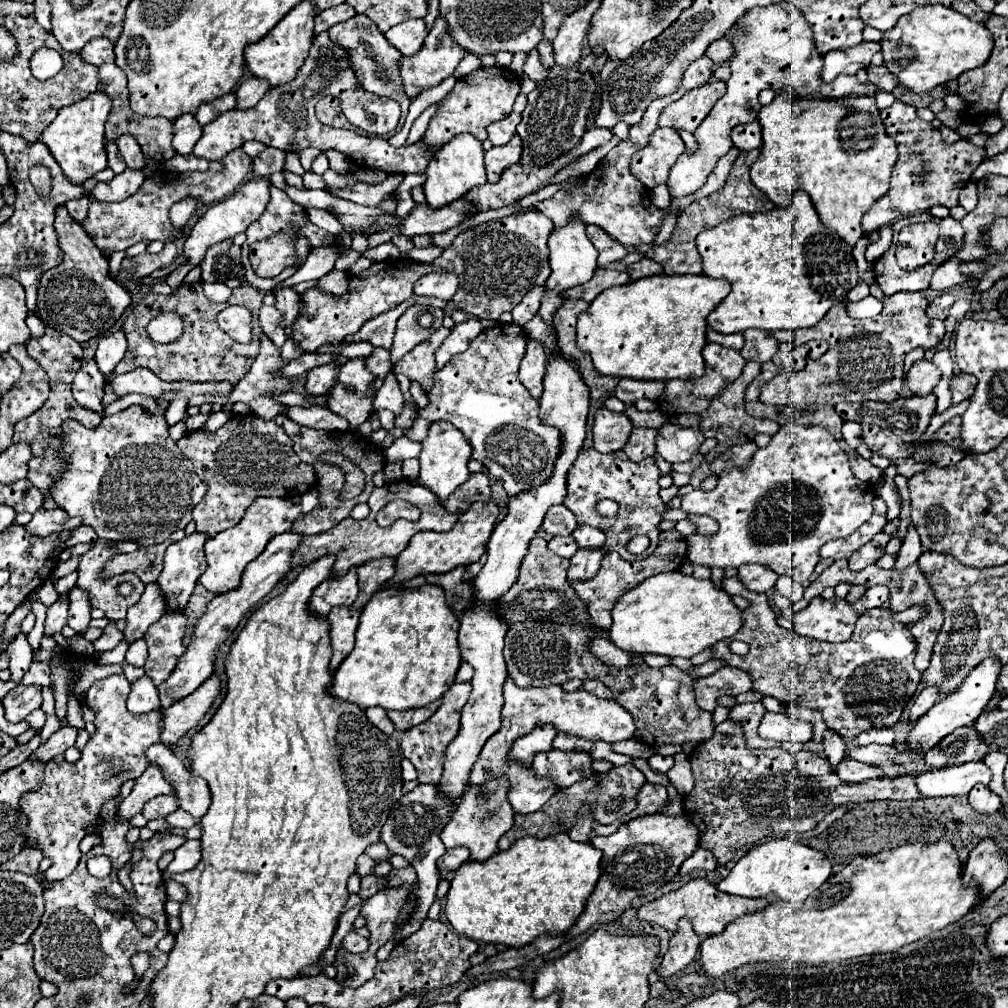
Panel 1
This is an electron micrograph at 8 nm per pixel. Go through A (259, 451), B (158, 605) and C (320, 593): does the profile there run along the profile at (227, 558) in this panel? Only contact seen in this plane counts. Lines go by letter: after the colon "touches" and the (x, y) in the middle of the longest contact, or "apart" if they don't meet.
A: touches (247, 508)
B: apart
C: apart

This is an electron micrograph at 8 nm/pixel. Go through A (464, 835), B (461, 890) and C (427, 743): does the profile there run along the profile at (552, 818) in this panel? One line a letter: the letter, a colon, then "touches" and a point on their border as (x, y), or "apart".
A: touches (505, 832)
B: touches (534, 837)
C: apart

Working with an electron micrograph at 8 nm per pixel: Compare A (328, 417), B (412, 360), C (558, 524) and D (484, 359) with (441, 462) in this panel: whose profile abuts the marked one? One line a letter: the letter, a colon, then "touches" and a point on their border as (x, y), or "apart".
A: apart
B: apart
C: apart
D: touches (455, 428)

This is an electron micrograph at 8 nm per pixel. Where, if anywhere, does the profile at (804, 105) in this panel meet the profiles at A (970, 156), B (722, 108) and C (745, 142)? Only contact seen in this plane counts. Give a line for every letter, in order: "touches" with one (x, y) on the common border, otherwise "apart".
A: touches (891, 173)
B: touches (799, 95)
C: touches (761, 133)

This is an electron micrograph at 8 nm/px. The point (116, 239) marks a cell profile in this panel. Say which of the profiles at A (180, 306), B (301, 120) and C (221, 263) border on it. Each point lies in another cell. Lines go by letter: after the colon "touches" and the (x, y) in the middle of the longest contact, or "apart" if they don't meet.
A: apart
B: touches (225, 155)
C: apart

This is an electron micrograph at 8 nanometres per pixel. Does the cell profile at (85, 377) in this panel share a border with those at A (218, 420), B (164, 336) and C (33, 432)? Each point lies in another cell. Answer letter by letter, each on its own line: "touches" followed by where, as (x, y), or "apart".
A: apart
B: apart
C: touches (75, 398)

